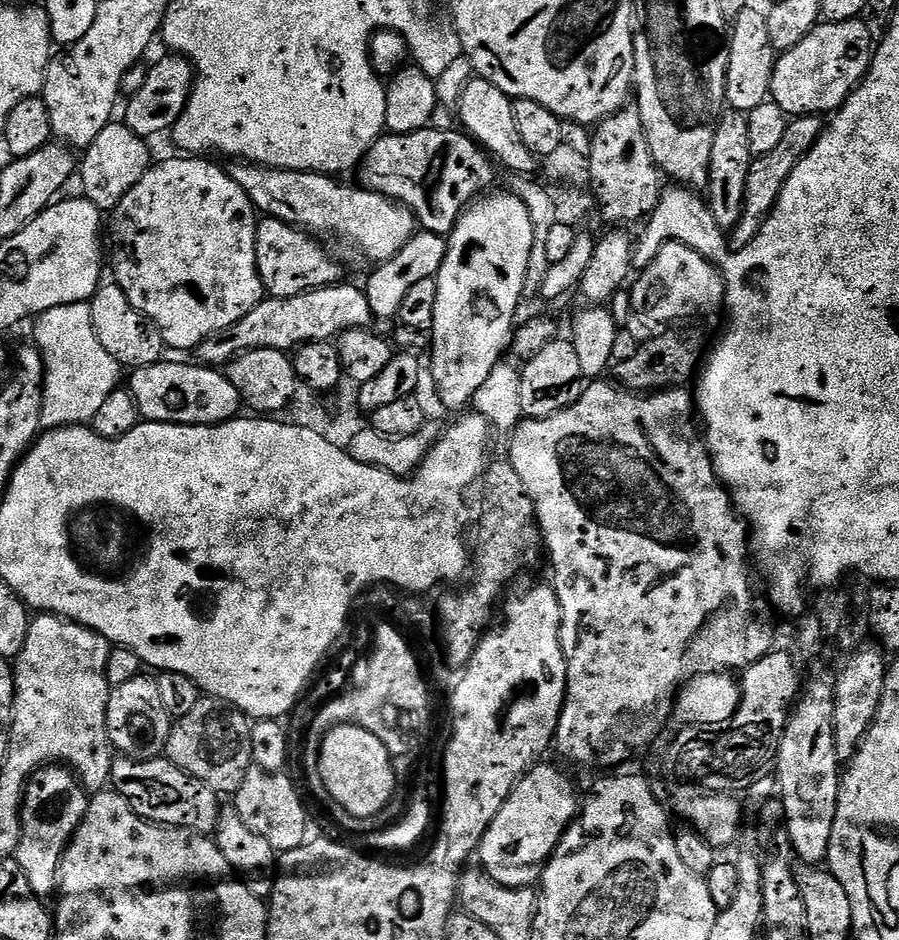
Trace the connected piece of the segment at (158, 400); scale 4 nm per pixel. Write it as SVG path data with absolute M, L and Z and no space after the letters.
M199 362L192 364L151 364L131 373L130 391L140 407L141 417L154 424L224 424L241 415L238 390L223 371Z

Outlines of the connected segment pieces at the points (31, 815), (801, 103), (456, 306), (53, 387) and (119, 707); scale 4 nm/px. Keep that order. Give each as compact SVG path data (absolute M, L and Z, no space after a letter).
M67 766L41 768L32 775L24 791L24 804L20 807L20 841L15 859L22 866L30 882L30 890L41 898L57 891L60 883L60 863L76 827L88 809L89 793L79 776Z
M863 19L847 20L846 22L834 22L829 24L821 22L817 24L798 46L779 53L772 75L772 91L770 93L771 103L782 106L782 110L790 118L797 116L823 117L824 112L835 114L840 107L850 98L850 94L864 80L868 67L872 65L872 54L874 51L873 29Z
M485 195L468 205L468 211L447 237L448 253L434 278L438 286L438 303L434 306L434 322L430 329L432 380L440 391L441 402L448 408L468 408L494 368L501 365L504 351L513 347L514 329L518 324L516 311L520 308L520 299L526 296L526 272L536 242L536 227L530 210L519 195L492 195Z
M90 303L56 306L35 317L32 336L35 347L40 349L44 360L44 397L42 398L42 418L40 427L44 430L53 428L74 428L91 425L94 414L106 403L106 398L121 387L120 372L122 365L98 342L94 334L94 318L90 318Z
M142 674L109 691L106 730L108 741L121 757L137 762L163 757L173 723L174 717L166 714L166 705L158 691L158 679Z

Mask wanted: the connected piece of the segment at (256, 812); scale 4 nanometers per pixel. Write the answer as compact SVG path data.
M255 766L249 768L242 786L234 793L234 806L242 822L266 838L266 842L270 842L278 854L301 848L309 839L308 812L288 774L267 772Z

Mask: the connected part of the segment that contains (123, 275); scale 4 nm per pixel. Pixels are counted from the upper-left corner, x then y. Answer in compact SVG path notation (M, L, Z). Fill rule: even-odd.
M180 159L184 160L164 160L161 164L160 161L153 163L152 167L148 169L148 173L142 178L142 182L138 182L138 186L134 186L134 190L130 190L130 194L126 194L126 198L122 198L122 202L118 202L118 206L112 209L110 213L112 221L109 224L107 221L106 236L107 239L108 236L112 239L110 264L112 260L112 272L116 275L113 276L114 282L124 291L126 298L130 298L130 306L134 306L156 323L164 343L169 349L188 348L188 350L194 350L203 340L210 338L210 334L218 334L218 330L226 330L226 326L234 326L234 322L246 318L246 314L250 314L250 310L254 310L254 306L258 306L260 301L265 299L266 293L256 265L258 213L250 202L246 190L242 190L242 186L238 186L238 182L234 182L232 175L223 167L219 168L218 165L211 164L208 161L211 159Z

